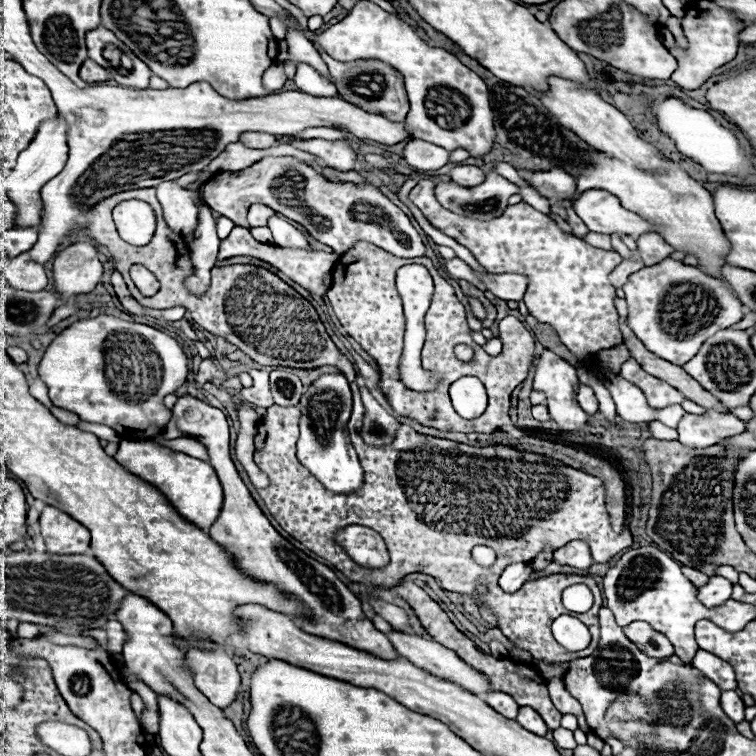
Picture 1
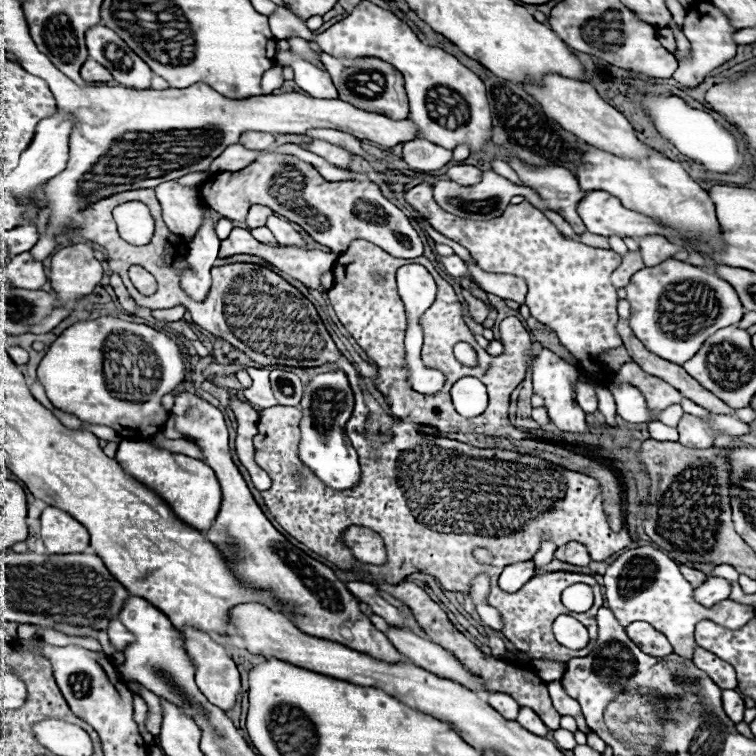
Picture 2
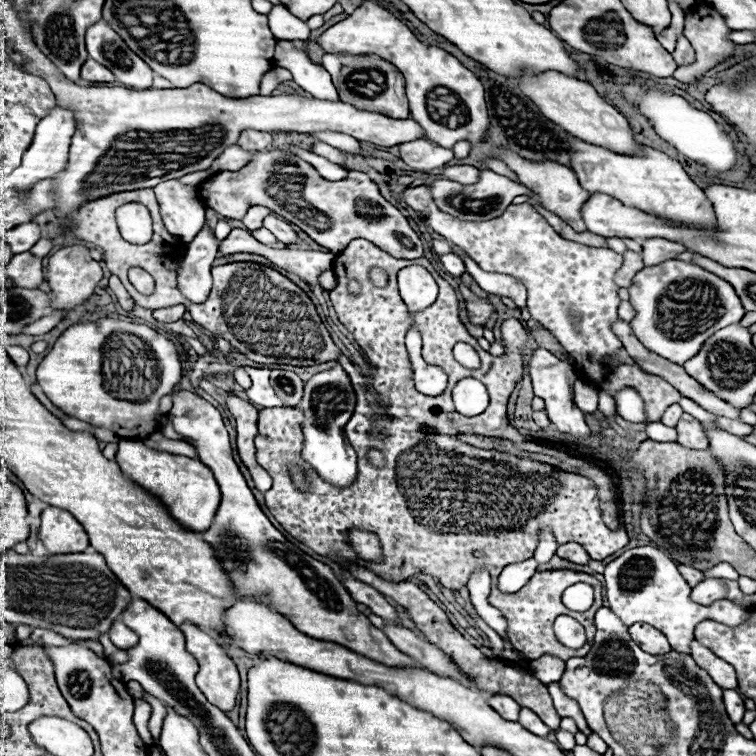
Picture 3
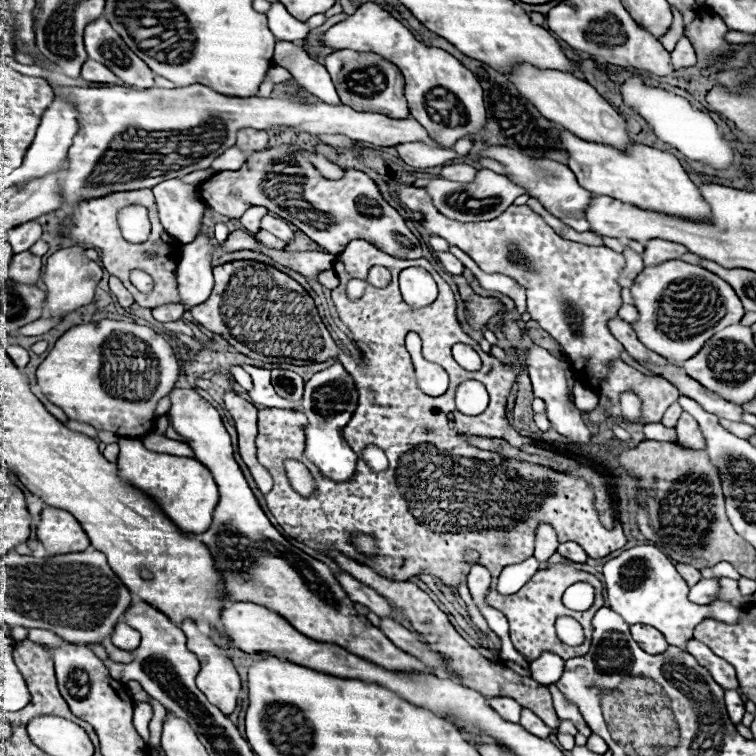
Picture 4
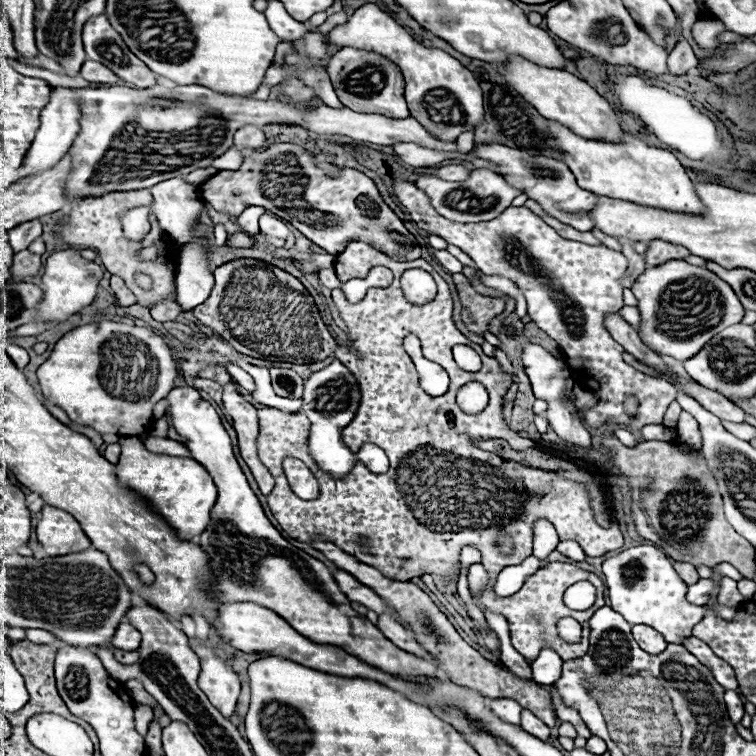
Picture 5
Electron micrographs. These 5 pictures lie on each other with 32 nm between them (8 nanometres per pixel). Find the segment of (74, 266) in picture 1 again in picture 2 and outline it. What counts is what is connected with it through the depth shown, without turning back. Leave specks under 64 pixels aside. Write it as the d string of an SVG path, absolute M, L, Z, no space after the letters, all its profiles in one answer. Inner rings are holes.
M74 244L62 248L52 256L50 280L58 294L58 306L66 306L68 300L78 300L90 294L102 278L102 264L94 258L94 248L88 244Z

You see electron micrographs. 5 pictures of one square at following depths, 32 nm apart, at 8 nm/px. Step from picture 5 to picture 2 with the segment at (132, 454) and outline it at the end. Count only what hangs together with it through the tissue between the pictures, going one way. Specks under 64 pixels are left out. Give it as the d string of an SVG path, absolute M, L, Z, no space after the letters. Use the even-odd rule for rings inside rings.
M128 440L120 442L116 460L130 476L134 476L142 484L158 492L172 506L174 514L182 522L194 526L196 530L208 530L210 524L216 520L222 504L222 492L214 470L206 462L184 454L174 454L164 448L156 448L146 442L128 442Z

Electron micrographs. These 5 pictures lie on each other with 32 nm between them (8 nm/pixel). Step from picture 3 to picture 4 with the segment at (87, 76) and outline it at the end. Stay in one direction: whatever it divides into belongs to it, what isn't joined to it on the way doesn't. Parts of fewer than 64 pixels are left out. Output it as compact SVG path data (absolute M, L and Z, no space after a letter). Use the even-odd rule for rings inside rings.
M86 60L82 66L82 78L88 82L110 82L110 84L120 84L120 80L116 80L116 76L104 68L104 64L96 62L96 60Z

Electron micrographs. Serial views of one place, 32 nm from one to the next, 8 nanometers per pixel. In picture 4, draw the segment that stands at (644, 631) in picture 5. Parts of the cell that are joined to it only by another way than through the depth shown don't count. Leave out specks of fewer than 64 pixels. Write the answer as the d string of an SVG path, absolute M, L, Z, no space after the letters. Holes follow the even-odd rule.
M634 624L634 626L630 626L630 632L632 632L632 638L640 644L640 648L648 654L662 654L668 650L666 638L652 626Z

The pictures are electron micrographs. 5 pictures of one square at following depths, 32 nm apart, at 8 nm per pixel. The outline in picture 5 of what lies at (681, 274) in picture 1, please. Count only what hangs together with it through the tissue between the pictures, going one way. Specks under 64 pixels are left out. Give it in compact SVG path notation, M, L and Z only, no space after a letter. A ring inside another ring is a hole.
M670 260L646 268L632 286L640 310L640 340L658 354L672 356L680 362L692 358L704 344L724 328L742 322L744 308L738 296L706 268L692 266L684 260Z

